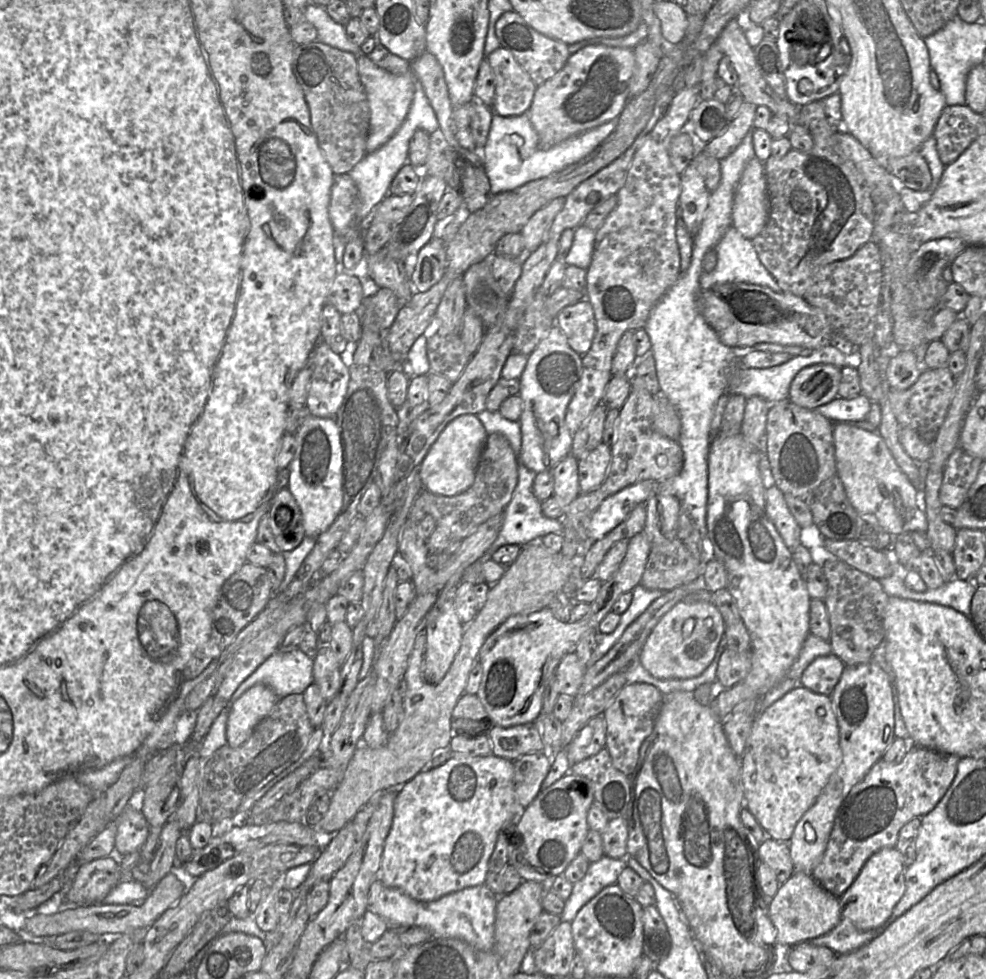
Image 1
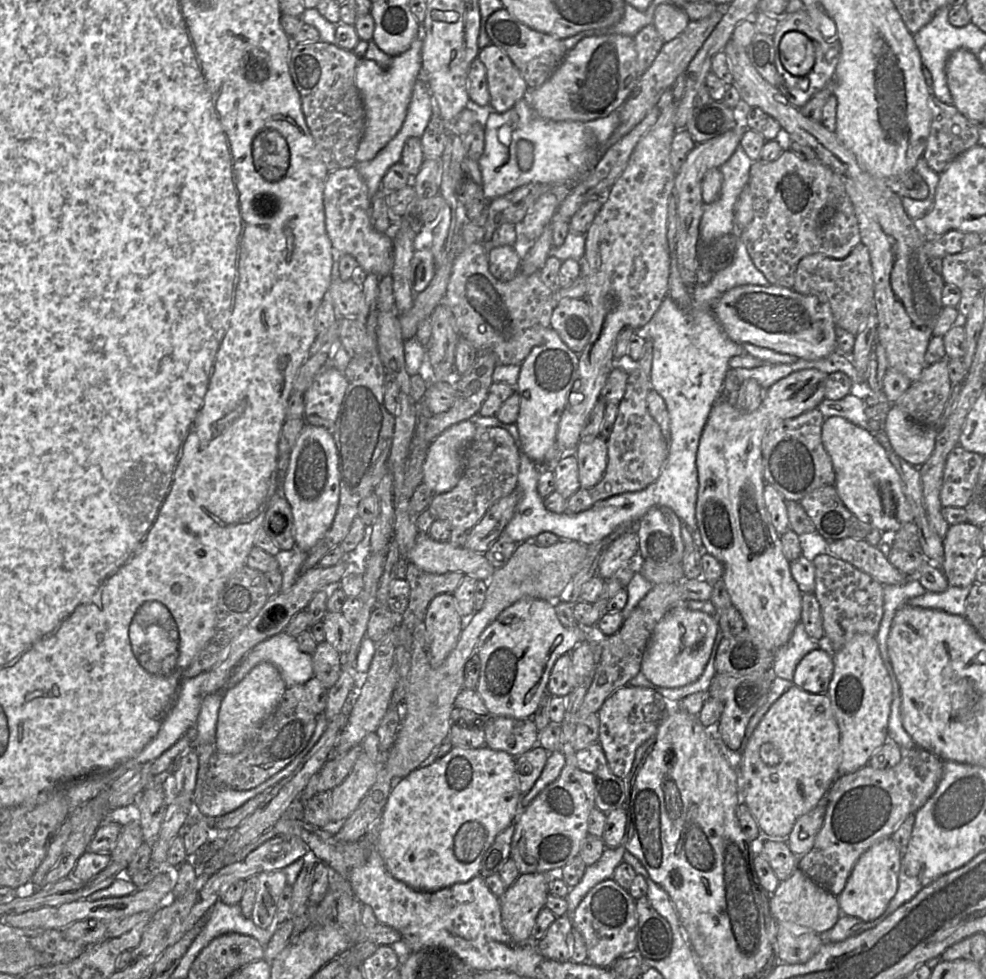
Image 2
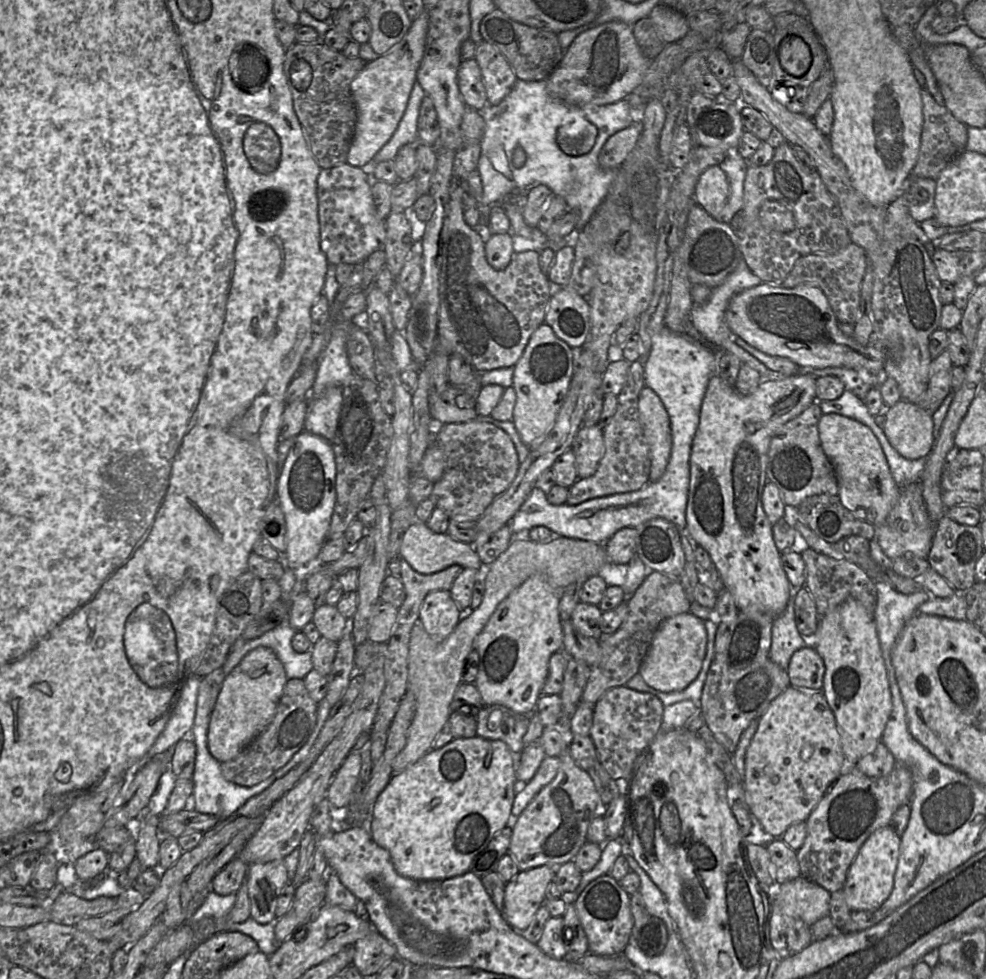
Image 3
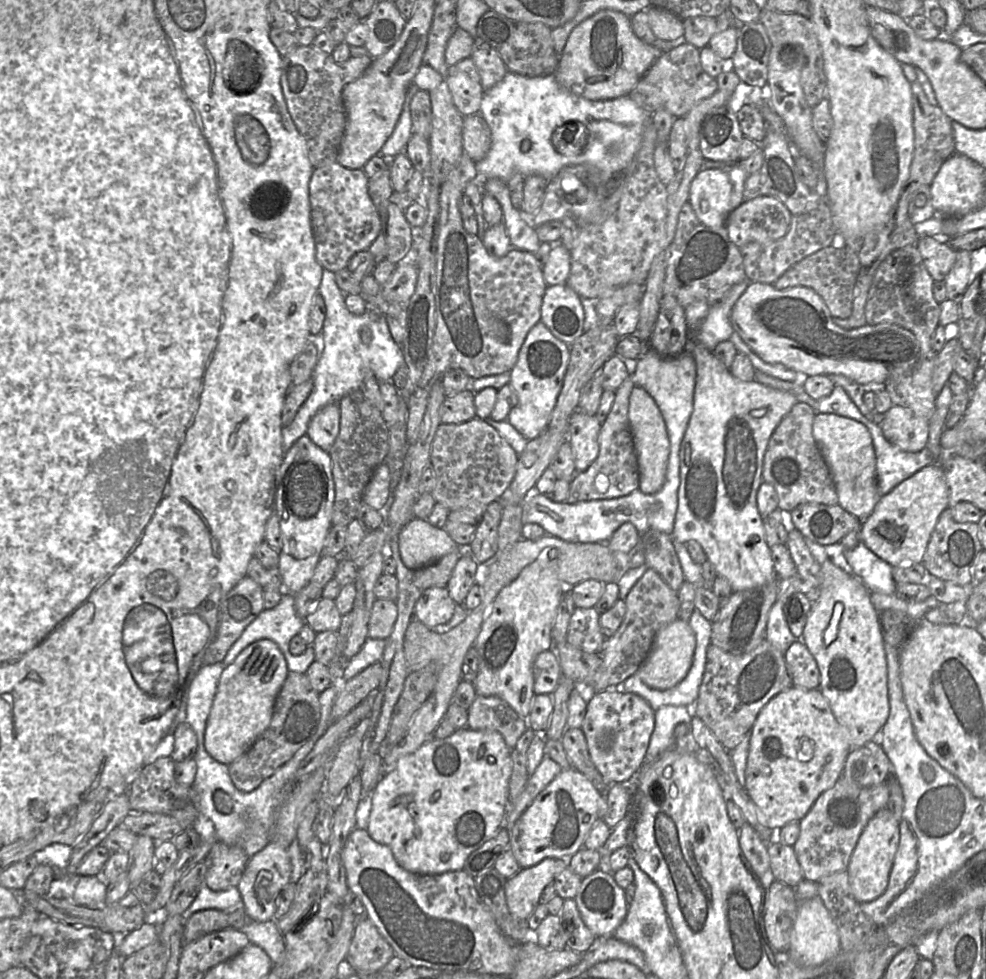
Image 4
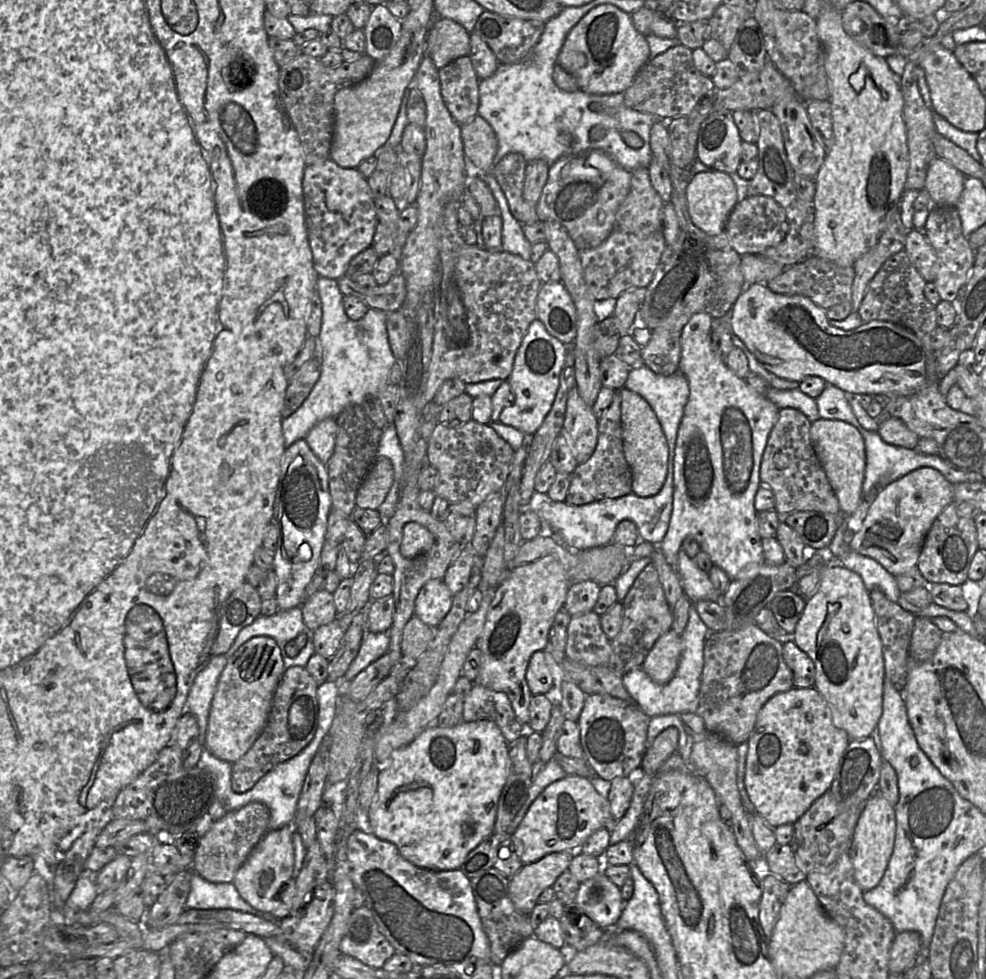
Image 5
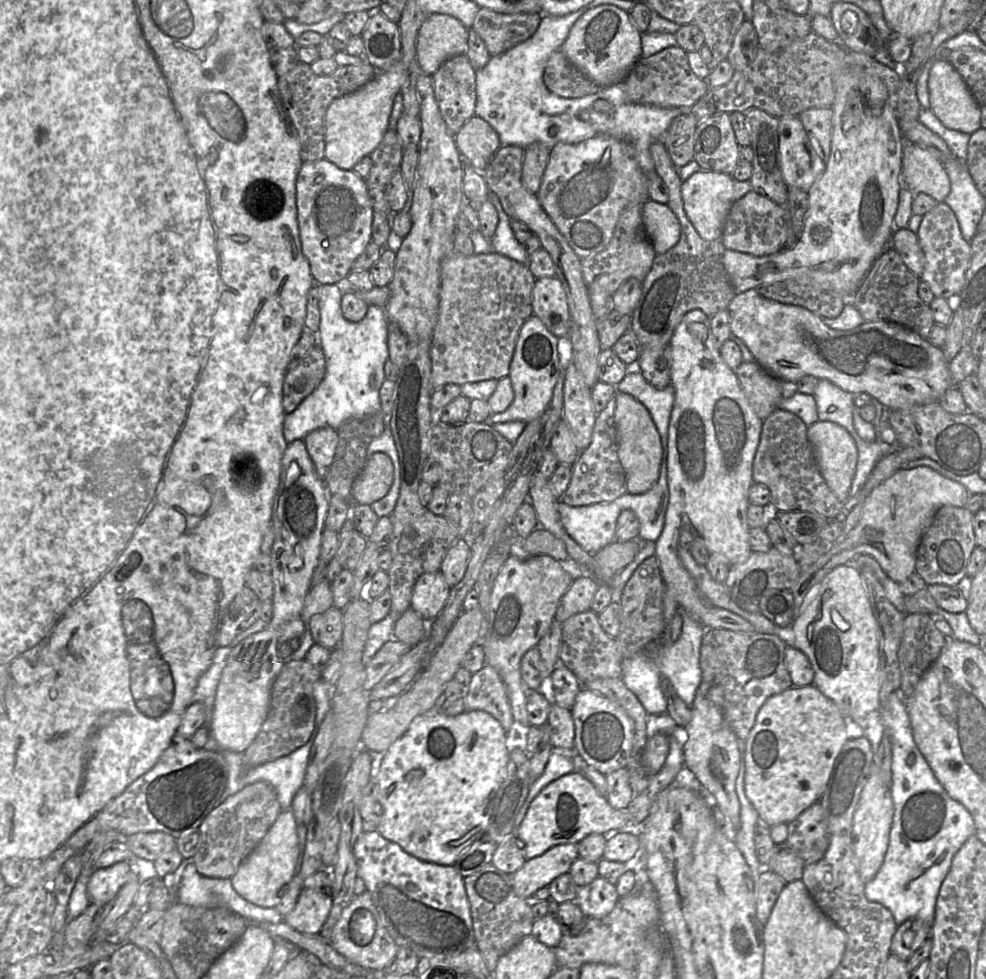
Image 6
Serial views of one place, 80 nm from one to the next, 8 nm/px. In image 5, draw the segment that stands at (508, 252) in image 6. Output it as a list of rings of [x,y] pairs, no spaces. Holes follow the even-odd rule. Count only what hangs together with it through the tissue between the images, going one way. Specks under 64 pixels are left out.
[[[491,172],[480,173],[480,175],[497,201],[498,213],[502,218],[501,250],[529,260],[532,244],[526,239],[523,233],[523,224],[511,214],[507,199],[494,175]]]

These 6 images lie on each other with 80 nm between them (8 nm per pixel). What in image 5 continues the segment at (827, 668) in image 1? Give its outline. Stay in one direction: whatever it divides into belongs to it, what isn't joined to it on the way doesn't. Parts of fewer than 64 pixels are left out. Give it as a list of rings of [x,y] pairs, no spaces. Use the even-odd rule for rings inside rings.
[[[794,640],[782,644],[784,660],[793,674],[794,687],[814,687],[815,665],[812,659],[795,644]]]

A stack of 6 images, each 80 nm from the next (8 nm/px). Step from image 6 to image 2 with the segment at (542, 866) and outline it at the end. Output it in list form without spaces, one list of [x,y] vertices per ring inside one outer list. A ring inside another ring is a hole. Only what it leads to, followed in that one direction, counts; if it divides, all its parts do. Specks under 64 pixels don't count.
[[[545,873],[520,874],[499,898],[502,925],[516,943],[530,942],[537,915],[545,907],[550,879]]]

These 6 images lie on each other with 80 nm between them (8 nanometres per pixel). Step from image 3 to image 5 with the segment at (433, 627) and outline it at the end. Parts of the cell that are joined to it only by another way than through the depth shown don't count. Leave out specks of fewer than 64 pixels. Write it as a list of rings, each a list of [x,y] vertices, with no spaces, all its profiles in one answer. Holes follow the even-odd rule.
[[[430,580],[416,597],[414,614],[430,627],[437,627],[451,609],[452,597],[443,580]]]

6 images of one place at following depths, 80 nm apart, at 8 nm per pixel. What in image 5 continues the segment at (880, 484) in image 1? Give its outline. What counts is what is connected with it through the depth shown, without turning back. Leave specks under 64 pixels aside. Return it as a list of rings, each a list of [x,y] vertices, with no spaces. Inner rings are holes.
[[[823,418],[811,423],[809,433],[813,449],[839,501],[841,511],[846,515],[853,514],[864,497],[862,486],[866,452],[861,433],[847,422]]]

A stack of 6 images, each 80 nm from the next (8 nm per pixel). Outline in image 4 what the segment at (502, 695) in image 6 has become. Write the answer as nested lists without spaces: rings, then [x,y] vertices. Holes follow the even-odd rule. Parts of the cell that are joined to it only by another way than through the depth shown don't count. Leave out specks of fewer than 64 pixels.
[[[477,695],[468,708],[468,727],[472,730],[497,731],[507,746],[513,749],[528,728],[528,719],[519,716],[499,697]]]

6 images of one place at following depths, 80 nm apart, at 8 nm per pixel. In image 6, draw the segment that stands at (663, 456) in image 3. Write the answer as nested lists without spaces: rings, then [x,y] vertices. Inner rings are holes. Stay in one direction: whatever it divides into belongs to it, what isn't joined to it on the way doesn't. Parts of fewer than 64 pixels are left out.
[[[617,392],[615,427],[618,437],[618,457],[625,471],[627,492],[639,495],[657,482],[662,461],[661,437],[647,408],[633,396]]]

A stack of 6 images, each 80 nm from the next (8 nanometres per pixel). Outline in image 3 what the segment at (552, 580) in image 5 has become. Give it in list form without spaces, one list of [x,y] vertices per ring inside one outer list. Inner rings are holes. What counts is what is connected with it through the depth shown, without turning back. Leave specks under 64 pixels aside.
[[[532,575],[514,589],[496,608],[487,624],[476,637],[474,649],[479,654],[479,671],[475,686],[484,705],[502,705],[516,713],[531,715],[542,694],[548,676],[549,659],[563,646],[563,627],[559,616],[559,593],[541,575]]]

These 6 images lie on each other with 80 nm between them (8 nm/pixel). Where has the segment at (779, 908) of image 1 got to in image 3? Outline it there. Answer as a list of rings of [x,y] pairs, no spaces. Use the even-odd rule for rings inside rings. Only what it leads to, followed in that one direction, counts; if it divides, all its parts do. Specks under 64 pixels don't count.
[[[803,876],[776,885],[772,894],[784,914],[800,919],[807,926],[829,916],[831,893]]]

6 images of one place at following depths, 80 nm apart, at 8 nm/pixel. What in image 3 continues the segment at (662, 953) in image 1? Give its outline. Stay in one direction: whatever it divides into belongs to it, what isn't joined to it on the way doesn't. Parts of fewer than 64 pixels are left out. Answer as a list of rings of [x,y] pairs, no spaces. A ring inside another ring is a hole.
[[[639,891],[630,895],[629,900],[633,918],[631,938],[634,938],[645,955],[649,957],[660,955],[668,940],[665,923],[647,912]]]

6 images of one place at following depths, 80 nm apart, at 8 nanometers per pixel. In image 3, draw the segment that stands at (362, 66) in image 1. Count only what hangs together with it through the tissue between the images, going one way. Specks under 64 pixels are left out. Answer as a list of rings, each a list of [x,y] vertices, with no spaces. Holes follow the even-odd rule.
[[[426,10],[412,21],[404,37],[386,54],[367,62],[351,81],[350,90],[357,109],[354,136],[346,163],[368,168],[378,151],[390,140],[405,112],[417,71],[424,56],[428,31]]]

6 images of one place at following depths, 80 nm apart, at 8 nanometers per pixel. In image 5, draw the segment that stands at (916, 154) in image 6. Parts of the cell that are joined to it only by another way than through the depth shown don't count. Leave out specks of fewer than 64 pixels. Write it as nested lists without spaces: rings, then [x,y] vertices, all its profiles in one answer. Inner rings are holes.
[[[933,159],[928,167],[924,189],[929,192],[932,205],[955,207],[966,176],[946,161]]]

